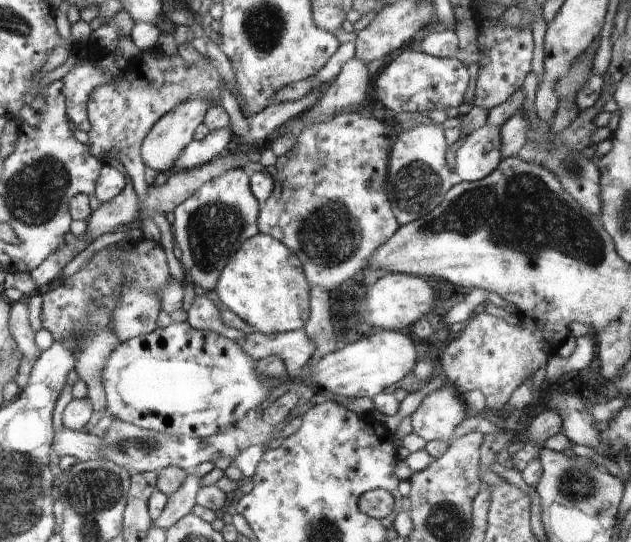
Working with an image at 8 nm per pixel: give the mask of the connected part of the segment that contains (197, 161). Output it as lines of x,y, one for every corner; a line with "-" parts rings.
231,125
217,131
209,131
202,140
193,140
177,158
174,171
190,170
201,167
217,158
226,147
232,147
235,137

